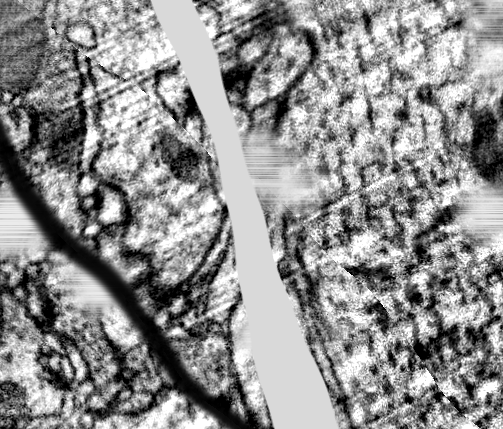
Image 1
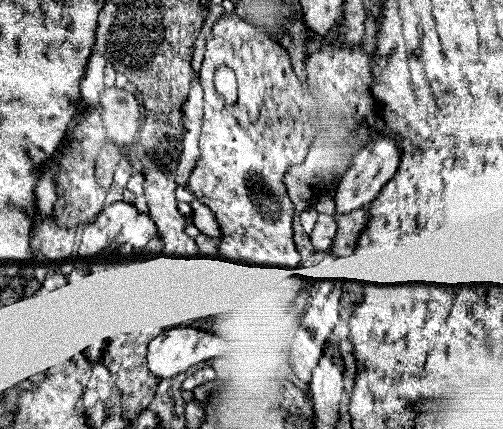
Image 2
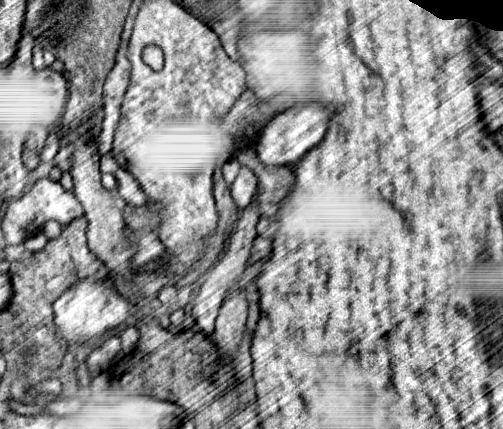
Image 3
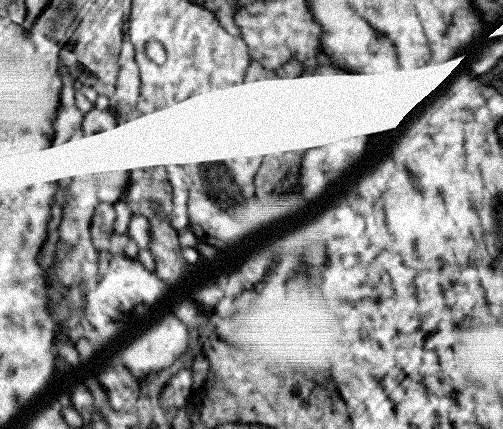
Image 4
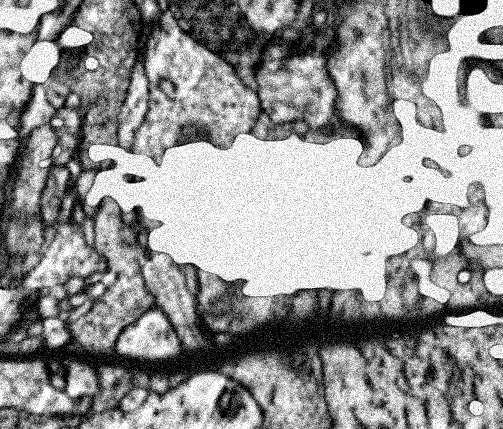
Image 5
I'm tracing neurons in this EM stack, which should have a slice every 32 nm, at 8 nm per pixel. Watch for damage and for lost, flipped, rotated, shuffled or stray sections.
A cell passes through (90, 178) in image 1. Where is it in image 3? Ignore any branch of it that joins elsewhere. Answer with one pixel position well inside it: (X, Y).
(108, 164)

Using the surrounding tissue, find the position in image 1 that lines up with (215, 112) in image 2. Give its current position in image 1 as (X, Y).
(109, 90)

